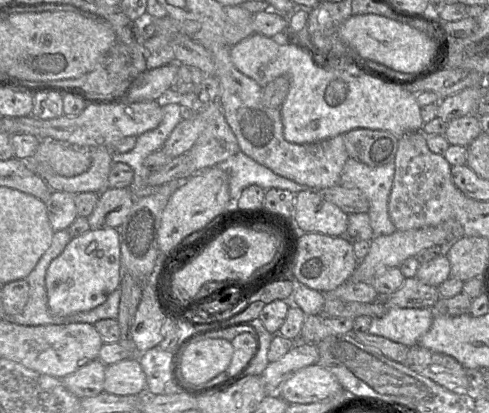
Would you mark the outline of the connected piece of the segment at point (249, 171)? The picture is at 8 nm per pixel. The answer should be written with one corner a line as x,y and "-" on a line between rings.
238,151
225,161
218,163
215,167
228,174
231,207
237,206
237,201
242,191
250,185
260,186
264,190
271,188
288,190
294,194
309,189
307,186
274,173
242,151

